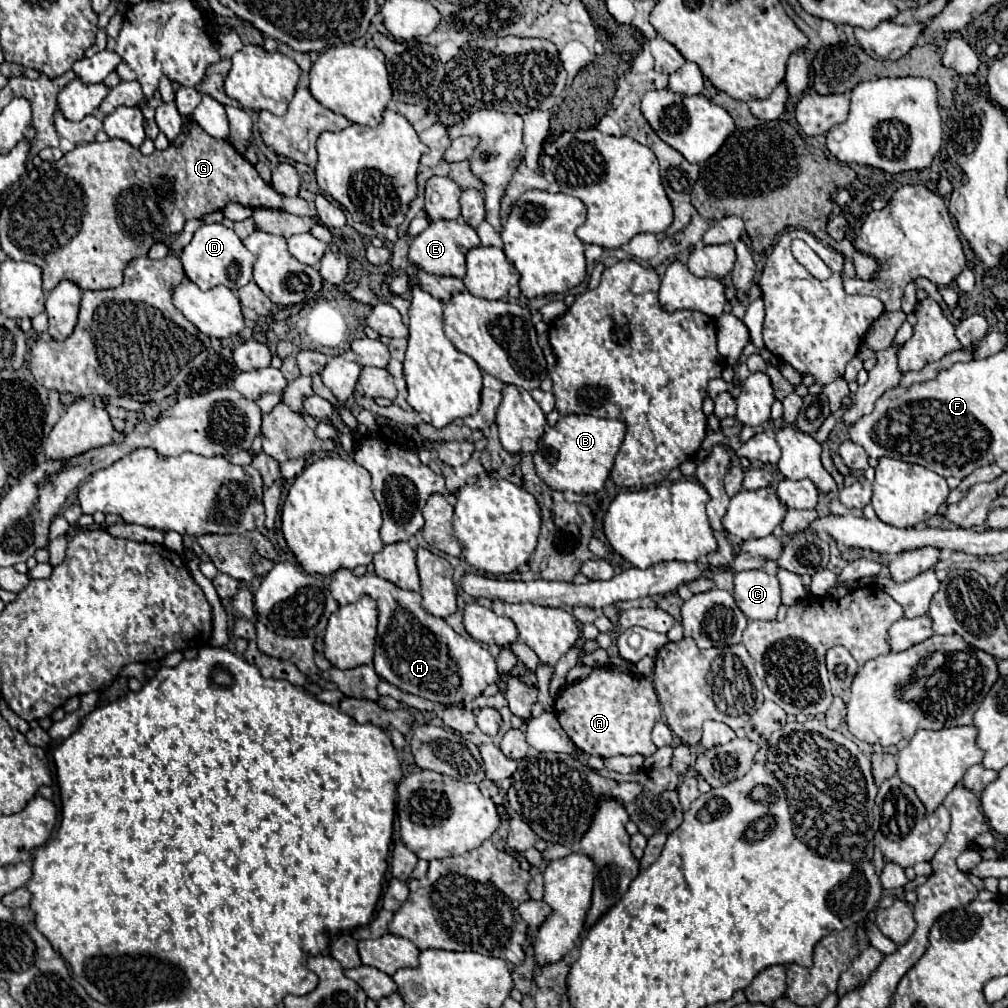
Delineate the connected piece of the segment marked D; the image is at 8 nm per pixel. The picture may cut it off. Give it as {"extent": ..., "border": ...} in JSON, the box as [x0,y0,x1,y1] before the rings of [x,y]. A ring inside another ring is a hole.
{"extent":[180,223,256,291],"border":[[[212,223],[196,229],[192,241],[182,251],[180,261],[184,265],[188,279],[194,281],[202,291],[212,289],[216,285],[226,285],[228,289],[236,291],[252,279],[252,267],[256,263],[256,255],[252,255],[244,247],[240,237],[232,229],[224,227],[222,223]]]}

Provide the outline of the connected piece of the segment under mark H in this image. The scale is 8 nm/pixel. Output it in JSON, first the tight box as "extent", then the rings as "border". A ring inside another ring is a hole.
{"extent":[330,569,496,703],"border":[[[340,569],[332,575],[330,593],[340,605],[356,603],[362,595],[370,595],[378,601],[378,637],[374,667],[378,677],[386,679],[400,691],[430,701],[454,703],[472,701],[480,697],[488,685],[496,683],[496,659],[478,641],[464,639],[444,619],[424,611],[420,593],[404,591],[374,573],[356,577],[348,569]]]}

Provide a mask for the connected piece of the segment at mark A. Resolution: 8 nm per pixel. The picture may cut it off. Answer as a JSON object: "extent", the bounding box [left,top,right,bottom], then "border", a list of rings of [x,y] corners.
{"extent":[554,667,662,757],"border":[[[594,667],[586,679],[568,685],[560,693],[554,703],[554,713],[562,729],[586,757],[648,757],[656,751],[656,745],[652,743],[652,727],[662,719],[662,709],[650,679],[636,679],[610,667]]]}

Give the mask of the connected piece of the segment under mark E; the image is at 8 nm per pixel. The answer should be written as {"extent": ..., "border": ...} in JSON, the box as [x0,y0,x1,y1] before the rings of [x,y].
{"extent":[408,219,480,279],"border":[[[440,219],[440,221],[432,221],[418,237],[412,239],[408,259],[412,265],[418,265],[426,273],[452,275],[462,279],[466,275],[466,253],[478,245],[480,245],[480,237],[462,219],[454,219],[454,221]]]}

